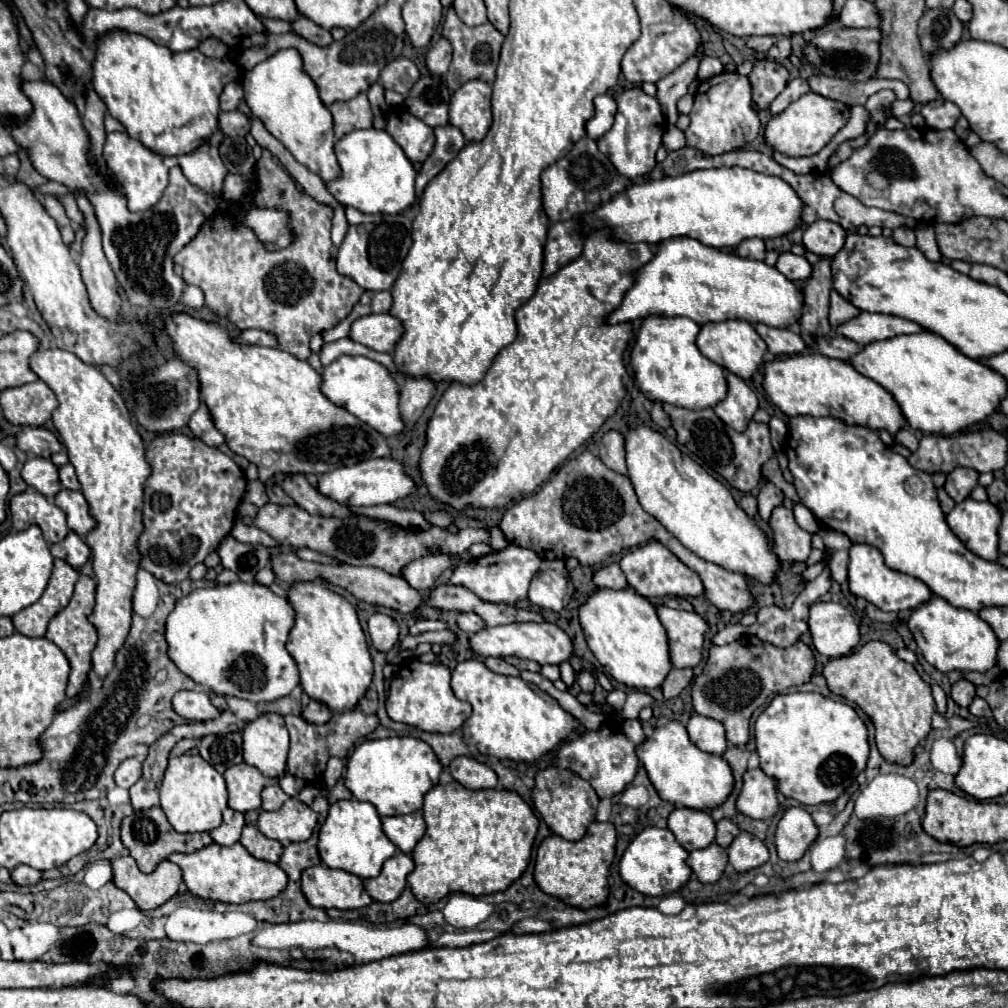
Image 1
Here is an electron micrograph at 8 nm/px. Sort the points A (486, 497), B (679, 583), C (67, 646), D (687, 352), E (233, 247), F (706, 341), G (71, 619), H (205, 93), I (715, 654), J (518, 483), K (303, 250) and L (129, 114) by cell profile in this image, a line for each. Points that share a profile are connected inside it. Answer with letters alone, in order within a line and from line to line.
A J
B
C G
D
E K
F
H L
I

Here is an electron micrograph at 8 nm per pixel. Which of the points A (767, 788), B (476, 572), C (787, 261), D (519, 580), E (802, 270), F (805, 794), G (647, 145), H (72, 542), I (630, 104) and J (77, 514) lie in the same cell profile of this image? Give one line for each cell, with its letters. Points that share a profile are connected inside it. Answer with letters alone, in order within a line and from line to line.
A
B D
C E
F
G I
H
J

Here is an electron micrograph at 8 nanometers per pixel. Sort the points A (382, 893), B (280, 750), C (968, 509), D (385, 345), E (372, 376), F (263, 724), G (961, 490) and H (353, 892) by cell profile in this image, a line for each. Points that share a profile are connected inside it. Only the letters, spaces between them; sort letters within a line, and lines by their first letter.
A
B F
C
D
E
G
H

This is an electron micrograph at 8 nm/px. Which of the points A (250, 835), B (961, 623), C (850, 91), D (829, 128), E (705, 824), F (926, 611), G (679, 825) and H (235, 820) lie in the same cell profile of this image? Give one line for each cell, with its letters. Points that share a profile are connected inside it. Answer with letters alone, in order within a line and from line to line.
A
B F
C
D
E G
H

